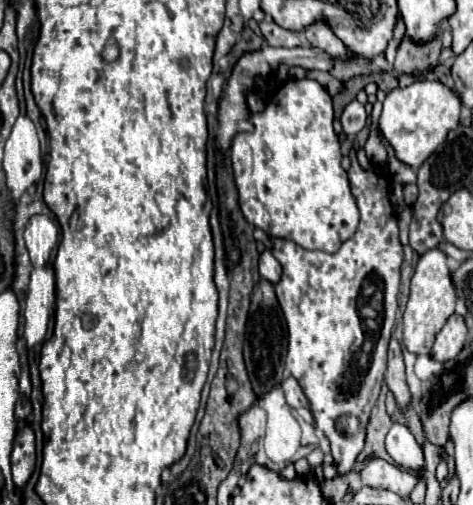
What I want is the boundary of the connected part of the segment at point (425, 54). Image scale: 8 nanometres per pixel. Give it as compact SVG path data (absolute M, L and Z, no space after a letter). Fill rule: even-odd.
M404 35L402 43L398 45L398 51L396 51L394 71L396 73L430 71L440 59L440 49L442 49L442 43L440 43L438 35L426 43L416 43L408 35Z

